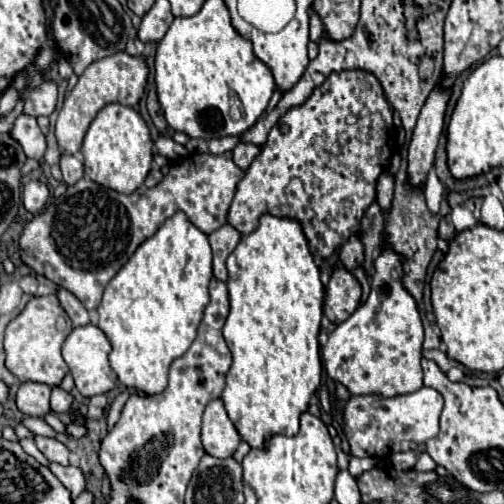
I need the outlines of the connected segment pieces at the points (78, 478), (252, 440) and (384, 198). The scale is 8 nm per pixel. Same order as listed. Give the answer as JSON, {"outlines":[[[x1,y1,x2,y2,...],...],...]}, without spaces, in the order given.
{"outlines":[[[52,462,50,464,50,470,70,490,72,500,78,498,84,492,86,482,84,482,84,476,82,476,82,470,80,468,76,468,76,466,60,466,60,464]],[[262,214,260,216,260,226,248,234,242,236,240,244,236,246,236,250,228,256,228,294,230,294,230,314,226,318,224,324,224,338,226,344,232,352,232,366,226,374,226,388,222,394,226,412,230,416,230,420,234,422,234,426,238,428,240,436,252,446,252,448,260,448,264,444,264,440,270,434,286,434,286,436,296,436,298,434,298,418,302,412,306,412,310,396,316,392,316,388,320,386,320,376,322,376,322,364,320,364,320,346,318,346,318,334,320,334,320,320,322,320,322,302,324,302,324,284,320,280,320,270,314,262,314,256,308,248,308,240,304,236,302,224,298,220,286,218,286,216,274,216,274,214]],[[384,172,378,178,378,186,376,186,376,202,382,206,382,210,390,208,392,192,394,192,394,176,388,174,388,172]]]}

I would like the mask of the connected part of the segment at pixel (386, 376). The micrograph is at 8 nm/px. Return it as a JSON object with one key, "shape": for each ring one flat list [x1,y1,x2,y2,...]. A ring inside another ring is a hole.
{"shape":[[388,246,374,262,374,276,368,300,344,320,322,348,322,362,328,378,348,388,350,396,380,394,402,396,422,388,422,342,424,330,414,298,402,288,402,258],[378,312,372,320,372,314]]}

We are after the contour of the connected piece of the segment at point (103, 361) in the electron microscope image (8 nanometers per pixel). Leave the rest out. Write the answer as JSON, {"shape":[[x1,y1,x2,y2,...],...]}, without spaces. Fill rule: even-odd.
{"shape":[[86,324,86,326,76,326,64,346,62,346,62,356,74,376,74,382,76,382,76,388,80,390,82,396,96,396,96,394,104,394,108,390,114,388,114,372,110,368,110,362,108,362,108,354,110,354,110,340,108,336,94,324]]}

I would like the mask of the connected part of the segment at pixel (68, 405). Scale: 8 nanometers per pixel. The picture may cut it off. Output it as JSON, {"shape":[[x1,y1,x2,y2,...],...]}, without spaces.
{"shape":[[54,386,52,388,52,398,50,398,50,408,54,414,64,414,64,412,70,412,72,410,72,394,70,392,64,392,62,388]]}

